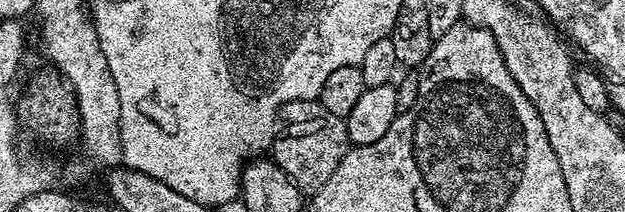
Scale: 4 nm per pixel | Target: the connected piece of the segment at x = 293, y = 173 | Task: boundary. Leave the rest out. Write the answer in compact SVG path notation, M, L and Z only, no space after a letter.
M289 100L282 106L280 123L277 125L272 145L272 159L296 182L303 193L313 194L332 178L340 158L352 145L343 117L332 114L318 100Z

